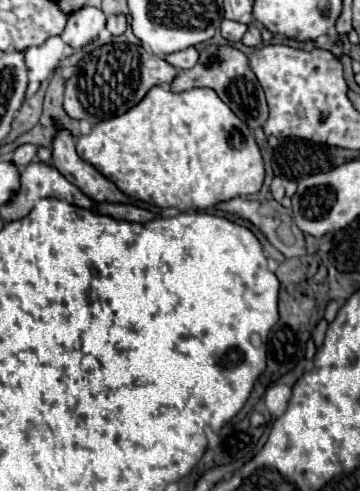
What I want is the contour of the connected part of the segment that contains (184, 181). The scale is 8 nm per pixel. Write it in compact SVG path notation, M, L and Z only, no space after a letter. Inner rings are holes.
M153 86L129 112L103 120L87 136L79 136L77 154L115 182L123 194L157 208L173 206L179 212L207 210L237 196L257 194L265 178L263 158L253 132L211 88L191 88L175 94Z

